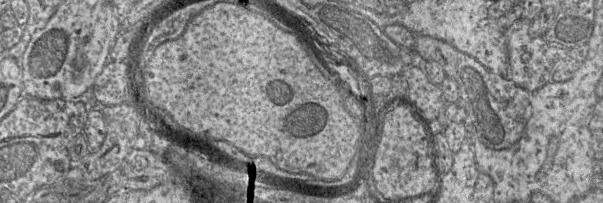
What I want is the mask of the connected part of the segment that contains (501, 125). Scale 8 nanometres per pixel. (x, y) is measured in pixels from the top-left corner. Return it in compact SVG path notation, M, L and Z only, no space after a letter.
M415 35L416 60L438 63L459 89L461 105L466 111L465 127L469 138L477 138L493 150L508 149L524 135L530 116L530 93L508 77L492 73L471 56L450 44L429 36Z

